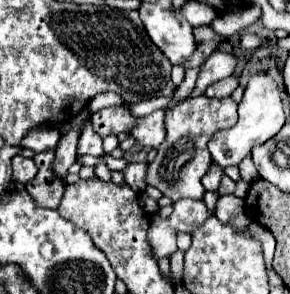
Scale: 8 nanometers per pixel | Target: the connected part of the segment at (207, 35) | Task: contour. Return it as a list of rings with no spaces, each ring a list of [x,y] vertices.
[[[200,26],[194,32],[196,32],[196,52],[192,54],[192,60],[188,60],[188,64],[184,64],[184,68],[196,68],[196,66],[204,64],[204,60],[214,50],[218,50],[218,46],[222,42],[226,42],[226,38],[216,34],[210,26]]]

